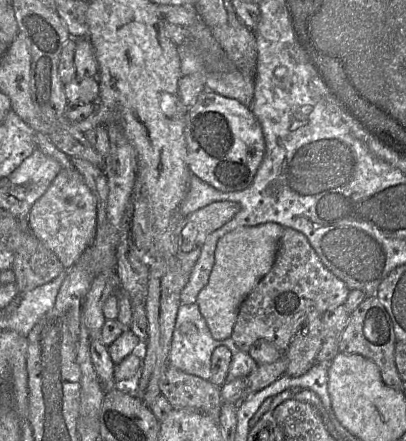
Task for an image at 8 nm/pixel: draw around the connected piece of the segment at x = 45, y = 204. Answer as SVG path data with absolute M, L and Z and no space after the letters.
M62 169L46 192L33 204L28 215L28 224L32 233L60 260L65 269L72 267L93 243L97 227L96 198L75 169Z

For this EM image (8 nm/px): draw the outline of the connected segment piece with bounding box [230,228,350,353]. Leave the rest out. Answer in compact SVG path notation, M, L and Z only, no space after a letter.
M284 228L274 264L242 302L230 338L245 353L260 339L285 352L311 313L323 315L344 305L349 292L347 285L325 267L303 233Z

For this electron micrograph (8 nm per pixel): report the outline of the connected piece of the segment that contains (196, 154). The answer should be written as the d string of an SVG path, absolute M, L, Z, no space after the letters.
M205 89L188 109L184 133L191 174L222 192L240 191L252 183L265 154L265 139L250 107Z

